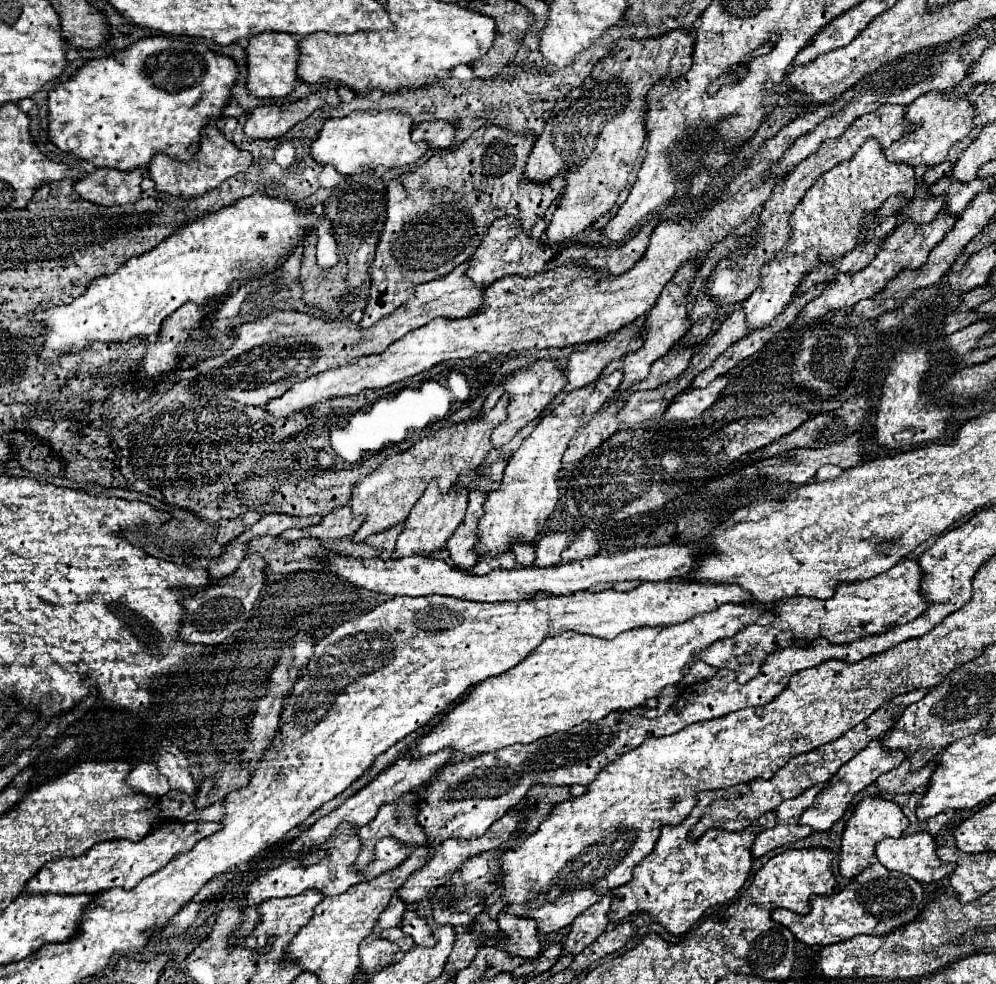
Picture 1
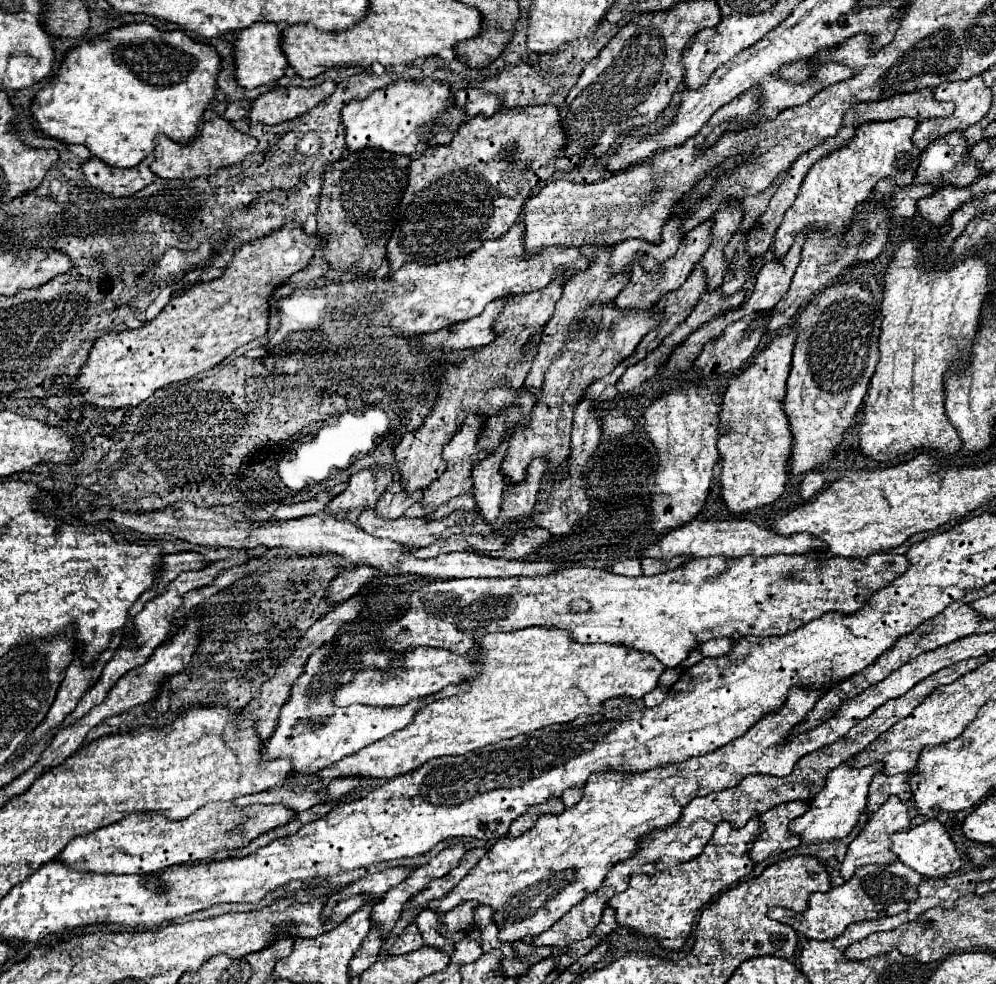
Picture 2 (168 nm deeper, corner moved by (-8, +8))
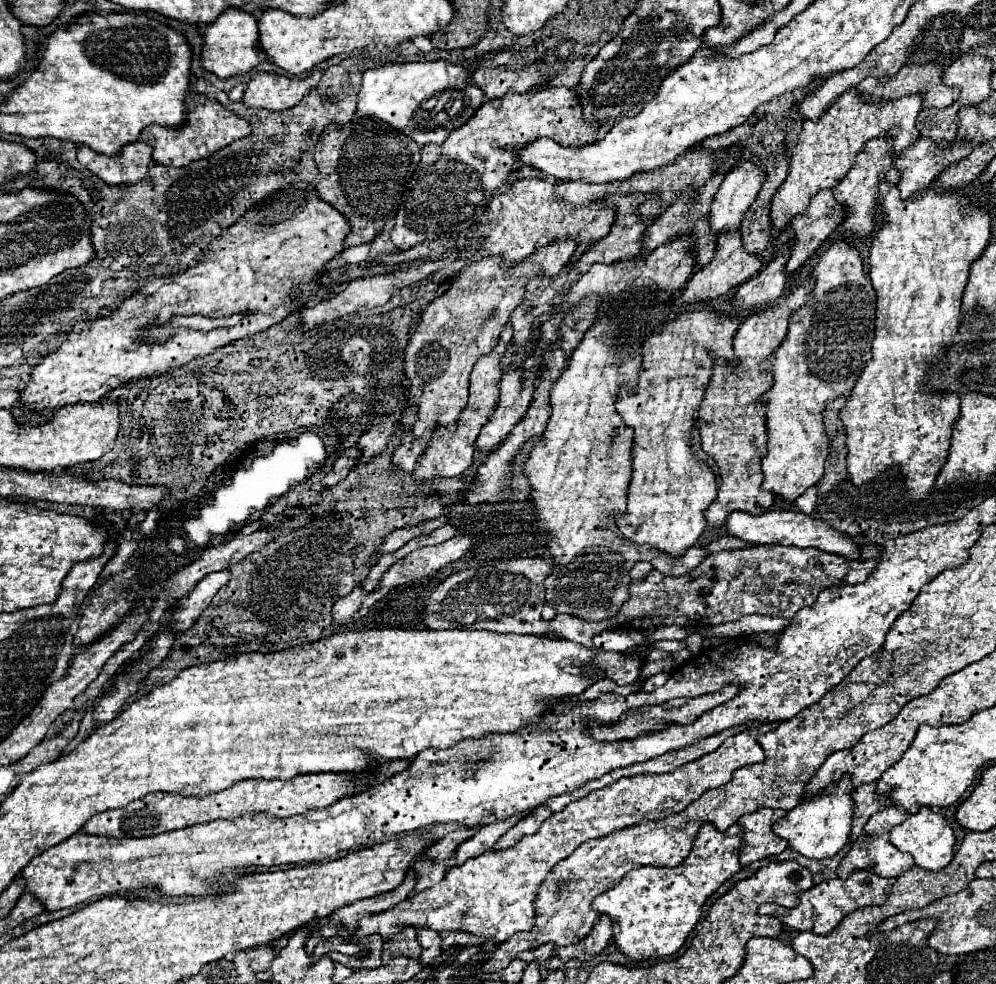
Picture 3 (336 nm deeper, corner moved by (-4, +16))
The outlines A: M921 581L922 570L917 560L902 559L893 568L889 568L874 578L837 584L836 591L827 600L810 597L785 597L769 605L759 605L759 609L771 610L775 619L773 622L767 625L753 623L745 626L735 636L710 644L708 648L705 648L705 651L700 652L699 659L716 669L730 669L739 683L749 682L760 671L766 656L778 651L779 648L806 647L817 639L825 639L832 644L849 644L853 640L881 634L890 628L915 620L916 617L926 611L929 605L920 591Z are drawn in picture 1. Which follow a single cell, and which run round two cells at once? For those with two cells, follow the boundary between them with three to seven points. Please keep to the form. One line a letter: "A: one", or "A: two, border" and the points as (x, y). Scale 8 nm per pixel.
A: one

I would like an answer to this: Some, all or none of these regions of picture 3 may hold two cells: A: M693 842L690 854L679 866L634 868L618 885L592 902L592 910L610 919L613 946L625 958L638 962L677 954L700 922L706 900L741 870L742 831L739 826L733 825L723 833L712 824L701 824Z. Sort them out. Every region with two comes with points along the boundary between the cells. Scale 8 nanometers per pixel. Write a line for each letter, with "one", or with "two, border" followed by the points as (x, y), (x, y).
A: one

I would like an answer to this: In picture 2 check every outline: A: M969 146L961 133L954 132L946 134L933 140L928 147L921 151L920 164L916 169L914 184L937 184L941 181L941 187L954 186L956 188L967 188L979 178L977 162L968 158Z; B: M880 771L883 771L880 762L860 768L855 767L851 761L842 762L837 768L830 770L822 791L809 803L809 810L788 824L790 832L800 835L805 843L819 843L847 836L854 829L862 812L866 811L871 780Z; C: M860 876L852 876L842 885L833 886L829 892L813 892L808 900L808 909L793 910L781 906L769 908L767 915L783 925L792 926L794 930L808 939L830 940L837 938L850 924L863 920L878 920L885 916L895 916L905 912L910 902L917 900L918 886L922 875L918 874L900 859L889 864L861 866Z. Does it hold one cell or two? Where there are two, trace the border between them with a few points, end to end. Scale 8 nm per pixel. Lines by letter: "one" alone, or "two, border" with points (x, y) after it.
A: one
B: one
C: one

